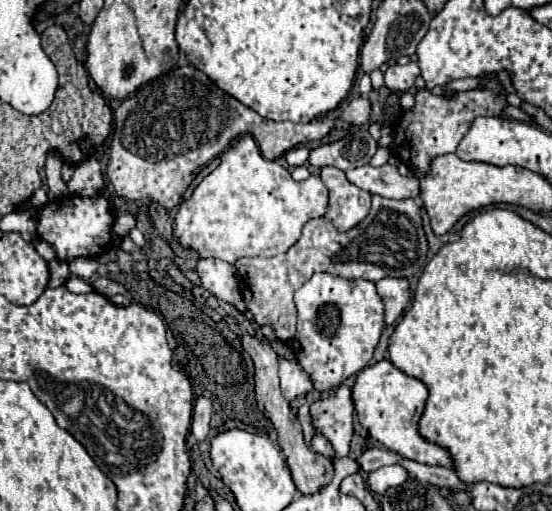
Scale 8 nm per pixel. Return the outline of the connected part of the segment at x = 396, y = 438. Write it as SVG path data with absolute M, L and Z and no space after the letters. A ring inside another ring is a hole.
M388 359L368 365L364 371L360 371L352 387L352 401L354 401L358 421L370 433L372 439L380 441L386 449L402 457L414 459L418 463L442 465L452 469L452 459L448 451L442 449L440 445L426 441L418 433L418 421L424 411L426 399L428 399L426 385L414 377L408 377L400 369L396 369Z

